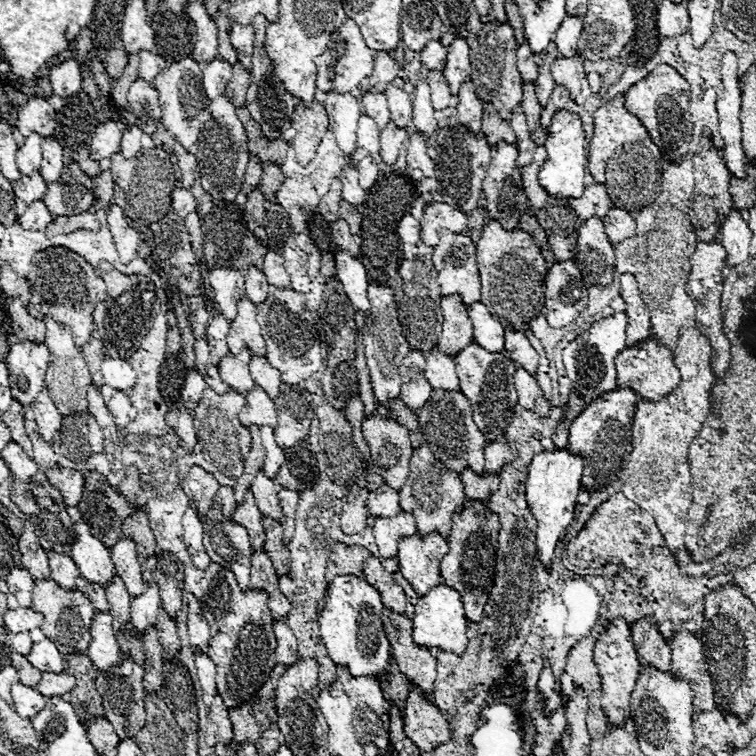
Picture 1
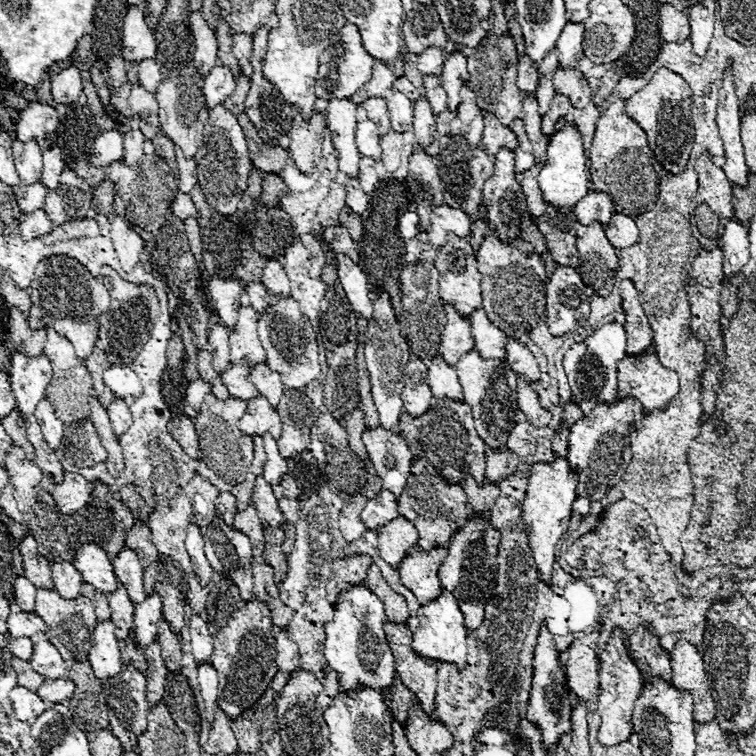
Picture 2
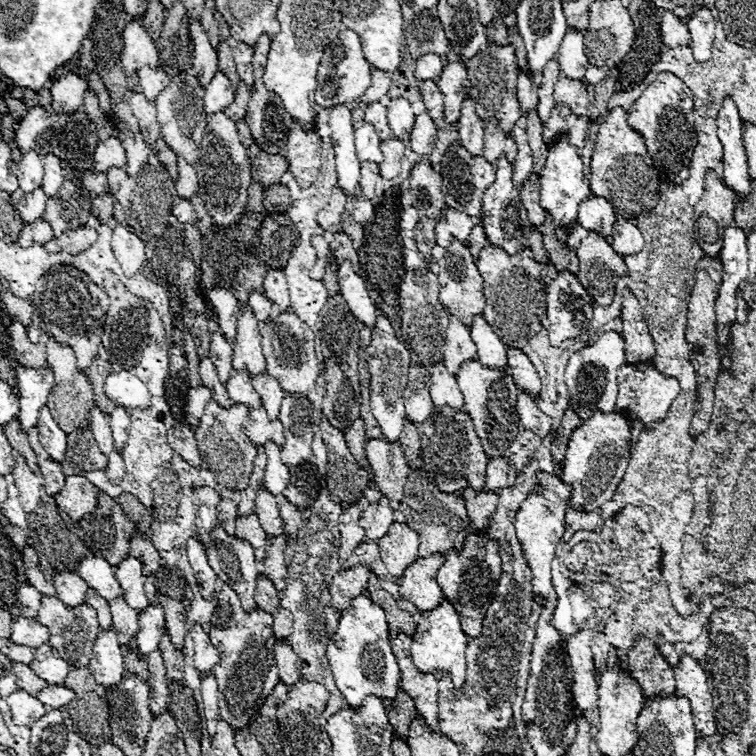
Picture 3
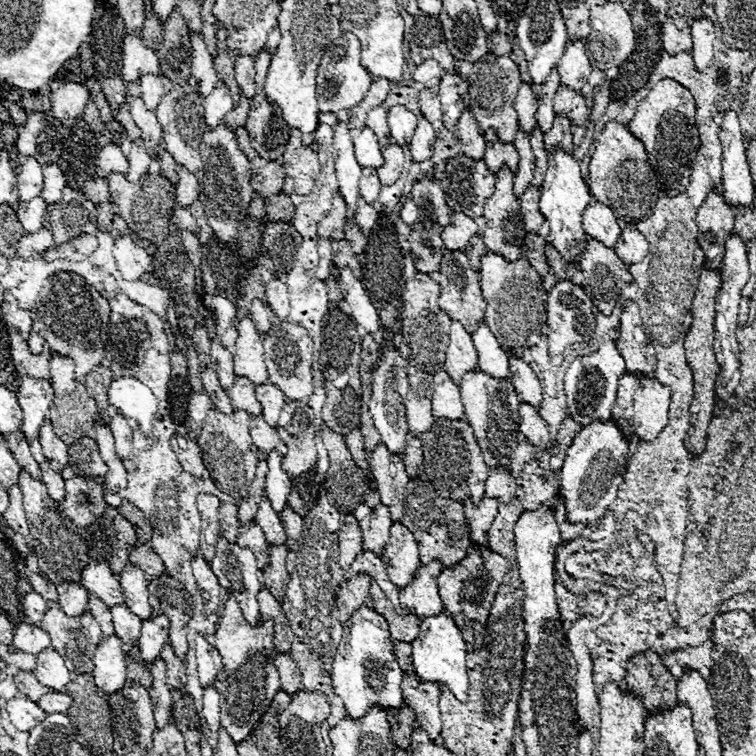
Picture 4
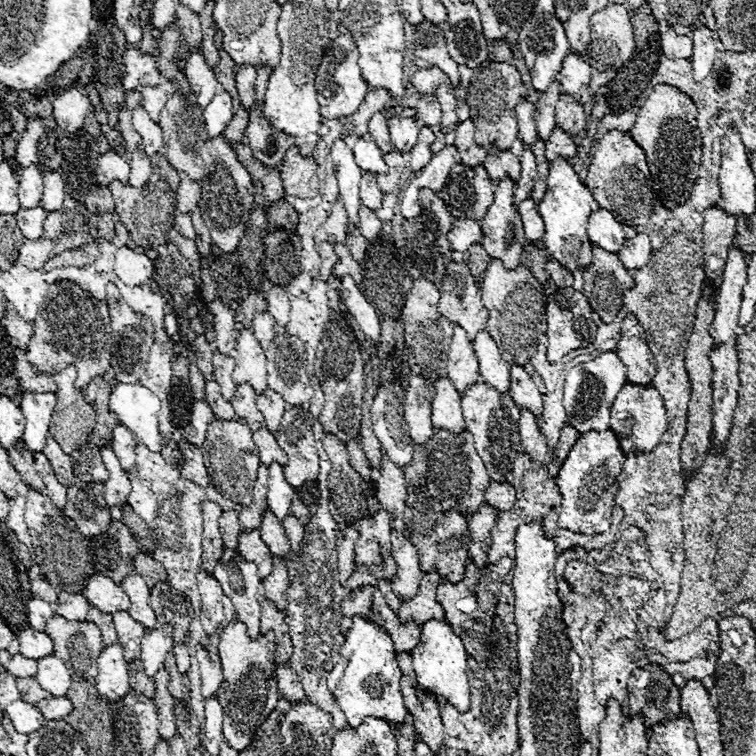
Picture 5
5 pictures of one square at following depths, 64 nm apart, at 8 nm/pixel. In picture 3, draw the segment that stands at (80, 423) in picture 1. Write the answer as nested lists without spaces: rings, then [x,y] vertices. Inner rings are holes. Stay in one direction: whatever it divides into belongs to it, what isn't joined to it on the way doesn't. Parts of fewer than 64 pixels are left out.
[[[82,428],[68,434],[66,458],[78,472],[102,470],[108,464],[106,454],[98,448],[98,442],[94,440],[94,434],[90,432],[90,428]]]

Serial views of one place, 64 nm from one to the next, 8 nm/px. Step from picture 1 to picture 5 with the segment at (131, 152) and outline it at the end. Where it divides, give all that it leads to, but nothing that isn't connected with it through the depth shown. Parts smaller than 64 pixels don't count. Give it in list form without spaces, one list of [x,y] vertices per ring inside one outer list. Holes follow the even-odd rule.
[[[140,146],[130,156],[130,178],[128,178],[128,184],[140,188],[140,186],[144,186],[148,182],[150,176],[152,176],[152,164],[150,164],[148,154]]]

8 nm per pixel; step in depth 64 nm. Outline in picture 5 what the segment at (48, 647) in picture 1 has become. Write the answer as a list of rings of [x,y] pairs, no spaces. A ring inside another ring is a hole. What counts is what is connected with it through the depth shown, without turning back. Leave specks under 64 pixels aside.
[[[54,654],[38,660],[36,680],[42,688],[46,688],[54,696],[66,696],[66,692],[72,684],[72,676],[70,676],[68,668]]]

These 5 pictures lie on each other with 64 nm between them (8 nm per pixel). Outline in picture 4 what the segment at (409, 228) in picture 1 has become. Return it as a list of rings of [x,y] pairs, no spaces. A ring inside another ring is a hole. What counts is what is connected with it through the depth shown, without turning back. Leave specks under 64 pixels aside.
[[[410,200],[410,202],[402,208],[400,218],[402,218],[402,222],[404,222],[404,224],[414,224],[414,222],[418,220],[418,206]]]

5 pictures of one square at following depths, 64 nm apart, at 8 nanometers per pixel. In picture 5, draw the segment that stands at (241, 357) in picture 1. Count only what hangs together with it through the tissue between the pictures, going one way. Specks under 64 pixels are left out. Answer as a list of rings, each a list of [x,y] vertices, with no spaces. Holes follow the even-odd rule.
[[[240,384],[230,402],[234,404],[236,416],[246,418],[248,424],[256,424],[256,422],[264,420],[262,412],[256,408],[256,392],[250,384]]]

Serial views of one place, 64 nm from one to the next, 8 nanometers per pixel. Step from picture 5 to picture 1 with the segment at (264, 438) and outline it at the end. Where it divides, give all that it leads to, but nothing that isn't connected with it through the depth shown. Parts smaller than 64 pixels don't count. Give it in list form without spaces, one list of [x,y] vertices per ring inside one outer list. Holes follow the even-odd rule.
[[[254,386],[248,394],[246,394],[246,404],[240,410],[240,422],[244,426],[256,424],[256,426],[272,426],[276,428],[278,418],[276,418],[276,408],[274,402],[270,400],[270,396],[264,392],[264,388]]]

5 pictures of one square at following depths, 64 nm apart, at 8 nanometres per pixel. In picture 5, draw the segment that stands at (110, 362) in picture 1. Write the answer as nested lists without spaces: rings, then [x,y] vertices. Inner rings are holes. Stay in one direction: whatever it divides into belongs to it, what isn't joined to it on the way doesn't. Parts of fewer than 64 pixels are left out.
[[[118,382],[110,392],[110,410],[116,418],[134,432],[136,440],[144,442],[150,450],[160,450],[158,410],[160,400],[152,390],[142,384]]]

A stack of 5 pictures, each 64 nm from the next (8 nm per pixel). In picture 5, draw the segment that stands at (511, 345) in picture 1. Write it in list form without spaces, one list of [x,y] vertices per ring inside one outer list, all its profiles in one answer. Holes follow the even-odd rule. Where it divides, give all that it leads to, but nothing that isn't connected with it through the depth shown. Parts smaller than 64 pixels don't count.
[[[520,364],[510,366],[510,394],[520,410],[526,408],[534,412],[536,418],[542,416],[542,394],[538,392],[536,382],[530,378],[526,368]]]

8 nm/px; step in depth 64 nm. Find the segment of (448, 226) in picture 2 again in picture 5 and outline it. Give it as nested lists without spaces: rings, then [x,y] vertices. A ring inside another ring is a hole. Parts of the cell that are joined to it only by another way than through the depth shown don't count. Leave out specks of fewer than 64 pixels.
[[[456,218],[452,222],[452,230],[448,232],[446,238],[450,240],[450,248],[454,252],[466,252],[474,242],[480,242],[484,238],[484,234],[476,220]]]

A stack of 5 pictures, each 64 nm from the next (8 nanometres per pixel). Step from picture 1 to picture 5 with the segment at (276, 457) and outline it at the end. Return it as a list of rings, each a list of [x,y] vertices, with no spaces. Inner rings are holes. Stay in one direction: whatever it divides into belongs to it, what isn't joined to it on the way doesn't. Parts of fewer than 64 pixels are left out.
[[[272,464],[268,468],[268,508],[272,514],[282,522],[286,514],[290,514],[290,502],[292,502],[292,486],[284,478],[284,470],[280,464]]]

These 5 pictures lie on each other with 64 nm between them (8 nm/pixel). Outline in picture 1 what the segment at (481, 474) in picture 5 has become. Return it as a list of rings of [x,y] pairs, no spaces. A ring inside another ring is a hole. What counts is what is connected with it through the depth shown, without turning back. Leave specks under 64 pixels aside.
[[[434,390],[434,396],[430,398],[430,404],[424,404],[416,416],[420,422],[420,432],[424,436],[424,444],[428,444],[438,460],[442,460],[452,472],[462,472],[466,466],[470,466],[476,474],[484,472],[484,446],[486,438],[478,430],[478,426],[472,420],[472,408],[470,400],[462,392],[442,392]]]

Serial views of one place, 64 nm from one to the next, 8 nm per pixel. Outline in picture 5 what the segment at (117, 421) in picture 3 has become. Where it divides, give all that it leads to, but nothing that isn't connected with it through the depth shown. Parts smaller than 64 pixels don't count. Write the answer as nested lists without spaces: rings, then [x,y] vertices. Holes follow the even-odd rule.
[[[120,424],[114,426],[114,432],[112,432],[112,448],[122,464],[124,470],[132,468],[134,466],[134,460],[136,460],[136,454],[134,454],[134,448],[136,448],[136,440],[134,440],[134,434]]]

